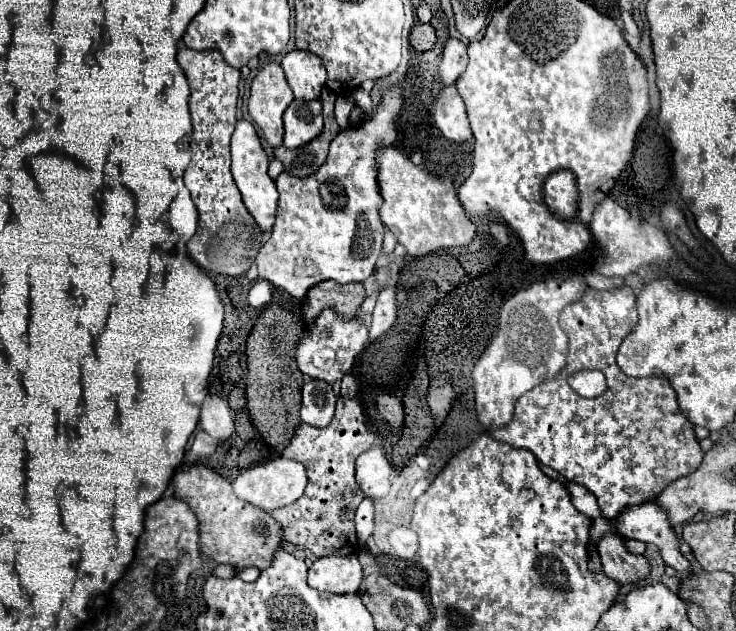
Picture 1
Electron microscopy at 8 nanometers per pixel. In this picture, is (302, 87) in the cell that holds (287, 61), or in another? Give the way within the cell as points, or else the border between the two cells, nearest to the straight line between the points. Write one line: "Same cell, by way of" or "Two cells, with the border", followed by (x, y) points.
Same cell, by way of (298, 70)

